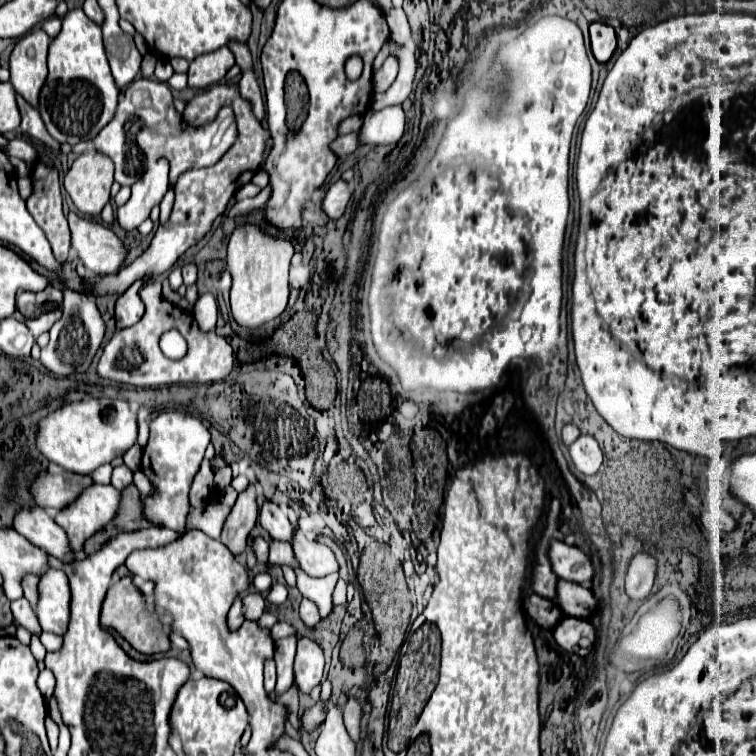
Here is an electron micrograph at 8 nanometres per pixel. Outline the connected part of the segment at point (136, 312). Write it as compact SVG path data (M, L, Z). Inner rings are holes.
M150 277L139 279L116 302L116 328L122 330L122 328L128 328L128 326L134 326L142 314L144 314L144 304L140 300L139 291L146 281L149 281Z

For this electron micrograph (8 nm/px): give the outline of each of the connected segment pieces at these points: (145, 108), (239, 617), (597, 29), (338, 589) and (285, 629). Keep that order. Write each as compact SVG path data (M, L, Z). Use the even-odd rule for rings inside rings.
M140 78L132 82L120 96L116 116L110 124L94 138L94 148L108 156L114 166L114 180L120 186L132 186L136 180L142 178L146 168L160 156L166 156L169 161L169 184L176 184L178 176L188 168L204 168L216 164L224 152L236 140L236 122L234 112L230 108L222 108L218 118L212 124L202 128L188 128L182 122L182 116L176 114L172 104L172 92L164 82ZM168 94L170 94L170 108L168 108Z
M238 598L228 612L228 626L236 630L238 626L242 626L242 622L244 622L244 604L242 604L242 598Z
M592 22L590 24L590 42L592 42L592 54L598 62L606 64L614 50L616 50L616 32L612 26L604 22Z
M339 579L333 592L333 606L343 605L347 602L347 583Z
M277 622L270 629L270 633L274 641L287 636L296 636L296 634L298 634L298 632L296 632L290 624L286 624L286 622Z

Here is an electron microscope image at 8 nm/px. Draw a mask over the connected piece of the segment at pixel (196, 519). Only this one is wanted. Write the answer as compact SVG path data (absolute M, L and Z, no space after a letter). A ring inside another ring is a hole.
M206 504L202 508L194 508L188 516L188 528L198 528L212 538L220 538L230 510L232 508L226 504Z

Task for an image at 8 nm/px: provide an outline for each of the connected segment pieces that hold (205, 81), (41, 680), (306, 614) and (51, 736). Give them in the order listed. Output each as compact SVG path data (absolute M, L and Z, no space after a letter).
M218 48L216 52L208 52L190 62L188 70L188 86L202 90L212 84L218 84L224 74L234 66L234 54L228 48Z
M48 668L46 670L42 670L40 672L40 676L38 676L38 688L40 688L40 692L42 692L42 696L52 696L52 692L54 692L54 686L56 686L56 678L52 676L52 672L48 672Z
M302 598L299 613L303 623L309 628L314 628L314 626L318 626L322 622L322 616L318 612L318 606L312 600L308 600L308 598Z
M50 716L45 719L45 728L48 740L50 740L50 748L56 750L56 746L58 746L58 726L52 722Z

